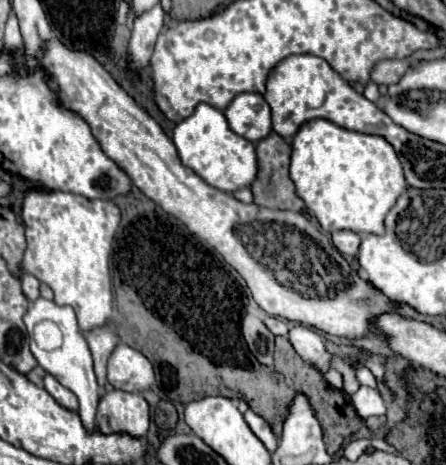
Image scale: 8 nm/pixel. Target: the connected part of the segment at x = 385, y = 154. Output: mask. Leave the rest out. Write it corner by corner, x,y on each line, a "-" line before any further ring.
312,119
300,127
300,131
292,139
292,163
290,177
296,185
298,197
306,203
306,207
316,215
322,229
326,233
334,233
340,229
354,231
358,235
364,233
384,233
384,217
394,207
396,199
406,191
406,179
400,165
400,159
394,147
380,135
366,135
358,131
350,131
338,127
326,119

